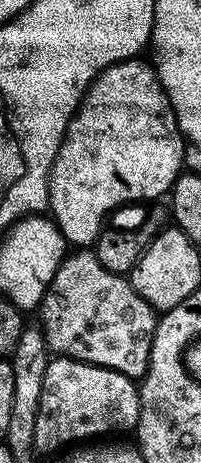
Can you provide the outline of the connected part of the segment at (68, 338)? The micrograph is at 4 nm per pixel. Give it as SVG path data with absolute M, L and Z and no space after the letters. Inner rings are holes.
M74 251L62 258L53 281L42 296L41 313L40 328L51 354L71 357L73 361L89 365L103 365L135 379L146 376L150 362L150 338L154 336L156 324L155 310L125 276L108 271L93 252Z

